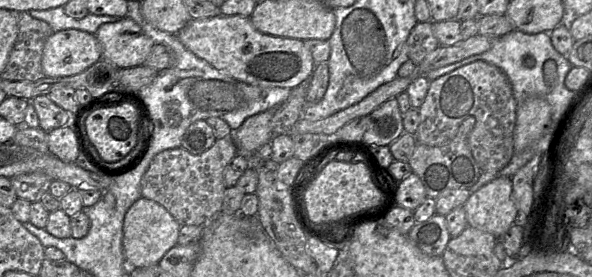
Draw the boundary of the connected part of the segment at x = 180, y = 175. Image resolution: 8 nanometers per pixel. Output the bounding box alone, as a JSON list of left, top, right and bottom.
[141,133,238,227]

